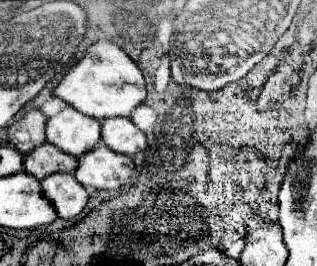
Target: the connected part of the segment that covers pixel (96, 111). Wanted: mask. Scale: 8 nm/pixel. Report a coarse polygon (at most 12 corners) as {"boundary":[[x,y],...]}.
{"boundary":[[97,41],[53,93],[93,119],[127,117],[147,89],[121,47]]}

